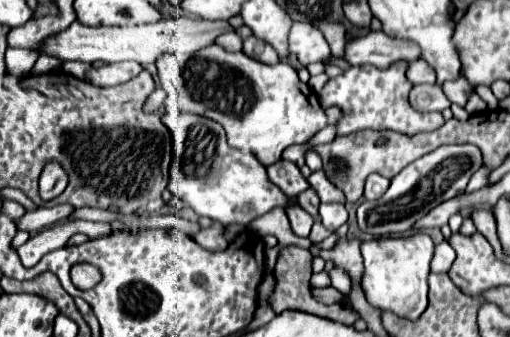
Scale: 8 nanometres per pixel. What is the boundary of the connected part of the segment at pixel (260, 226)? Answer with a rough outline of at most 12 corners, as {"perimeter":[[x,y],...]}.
{"perimeter":[[272,209],[250,223],[258,235],[274,235],[276,247],[296,243],[310,249],[310,239],[296,237],[282,209]]}

